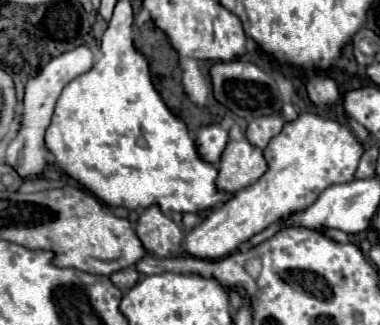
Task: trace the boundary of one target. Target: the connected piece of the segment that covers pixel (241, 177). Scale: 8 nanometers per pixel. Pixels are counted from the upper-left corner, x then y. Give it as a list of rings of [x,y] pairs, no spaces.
[[[247,139],[229,141],[221,153],[215,185],[223,193],[235,193],[253,185],[267,171],[261,149],[253,147]]]

